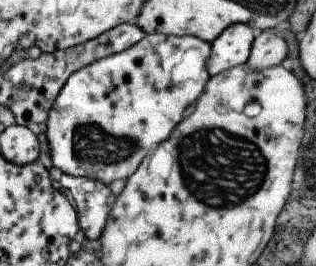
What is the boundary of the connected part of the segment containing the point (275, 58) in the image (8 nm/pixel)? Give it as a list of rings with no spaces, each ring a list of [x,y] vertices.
[[[262,32],[254,39],[246,64],[255,71],[281,65],[287,58],[287,43],[279,35]]]

